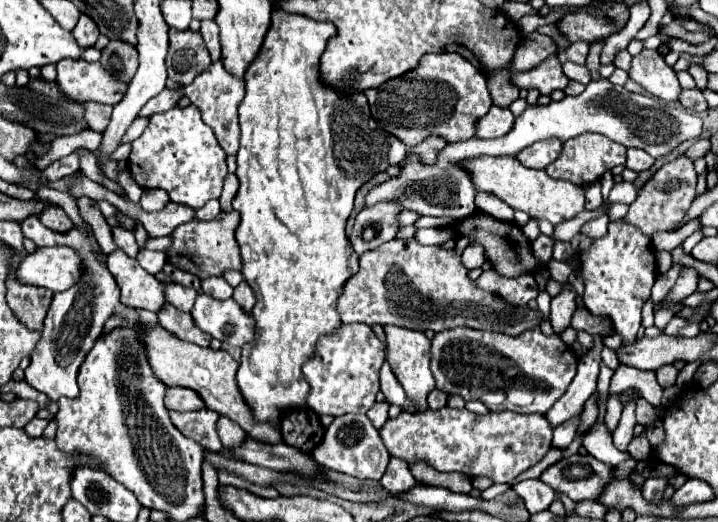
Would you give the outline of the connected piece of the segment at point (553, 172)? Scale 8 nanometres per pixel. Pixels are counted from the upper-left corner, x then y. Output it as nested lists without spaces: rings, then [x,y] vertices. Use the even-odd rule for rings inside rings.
[[[581,134],[573,140],[567,140],[561,156],[547,168],[551,178],[569,180],[577,186],[593,184],[603,176],[603,172],[611,170],[617,164],[625,165],[627,149],[616,142],[607,140],[601,134]],[[605,144],[613,144],[619,148],[615,158],[607,162]]]

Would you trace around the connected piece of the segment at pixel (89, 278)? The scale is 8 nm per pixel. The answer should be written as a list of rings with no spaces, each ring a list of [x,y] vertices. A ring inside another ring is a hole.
[[[29,216],[21,224],[21,232],[25,238],[33,240],[39,248],[41,246],[71,246],[73,250],[79,252],[83,258],[83,268],[85,274],[81,282],[65,292],[57,292],[53,296],[53,302],[49,306],[49,312],[45,316],[45,326],[43,326],[43,336],[37,342],[35,350],[31,352],[31,364],[25,368],[25,382],[35,388],[37,392],[49,396],[49,400],[59,400],[61,396],[67,398],[77,398],[79,396],[79,386],[77,386],[77,368],[81,360],[89,354],[89,348],[93,348],[97,336],[103,330],[105,320],[115,312],[119,306],[119,288],[107,270],[103,262],[91,254],[91,246],[97,244],[95,238],[87,238],[81,230],[73,228],[67,234],[57,234],[43,226],[37,216]]]

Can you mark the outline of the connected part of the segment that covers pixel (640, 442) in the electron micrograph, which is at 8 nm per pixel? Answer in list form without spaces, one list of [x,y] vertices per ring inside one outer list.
[[[645,428],[643,433],[636,436],[630,442],[627,451],[636,461],[647,460],[650,457],[651,445],[646,436],[648,428]]]

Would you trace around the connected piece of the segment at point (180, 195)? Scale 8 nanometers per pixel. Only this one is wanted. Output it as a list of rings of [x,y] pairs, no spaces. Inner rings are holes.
[[[187,106],[187,108],[171,108],[169,112],[163,114],[155,114],[149,120],[149,126],[145,128],[145,132],[131,142],[131,154],[129,154],[129,174],[131,178],[145,190],[149,188],[161,188],[169,194],[169,200],[175,204],[183,204],[189,208],[201,208],[205,206],[209,200],[219,198],[221,196],[221,188],[223,188],[223,178],[227,174],[227,164],[225,164],[227,154],[223,152],[223,148],[217,144],[217,138],[213,136],[213,130],[203,124],[201,120],[201,112],[195,106]]]

